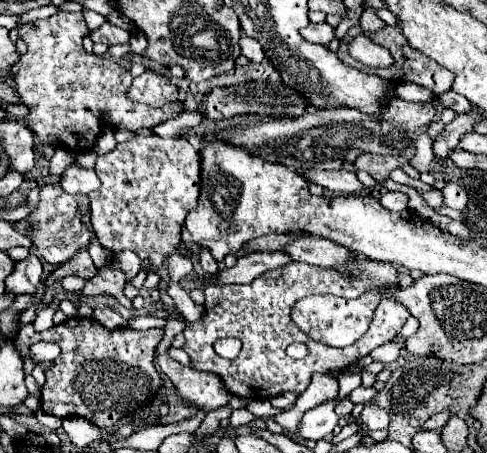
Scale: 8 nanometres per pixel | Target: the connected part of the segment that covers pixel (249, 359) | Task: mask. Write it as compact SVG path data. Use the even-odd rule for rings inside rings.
M355 259L355 277L343 277L343 273L335 273L335 269L319 269L307 263L287 263L283 269L271 269L271 273L263 273L255 281L247 285L207 285L205 291L205 315L197 323L187 323L183 335L187 339L185 351L191 357L191 363L199 371L211 371L219 375L225 387L243 399L267 399L287 391L303 393L311 381L313 373L333 373L343 371L347 365L355 363L359 357L369 355L375 347L389 343L409 319L409 309L381 293L381 301L377 305L377 323L367 329L367 333L345 349L327 347L323 343L315 343L303 331L299 331L291 317L291 305L311 293L331 293L339 297L359 297L367 293L367 289L387 289L399 287L399 269L391 263L371 261L371 259ZM221 337L235 337L243 343L241 353L235 359L223 359L213 351L213 343ZM301 341L309 347L309 355L305 359L287 357L285 349L289 343Z

